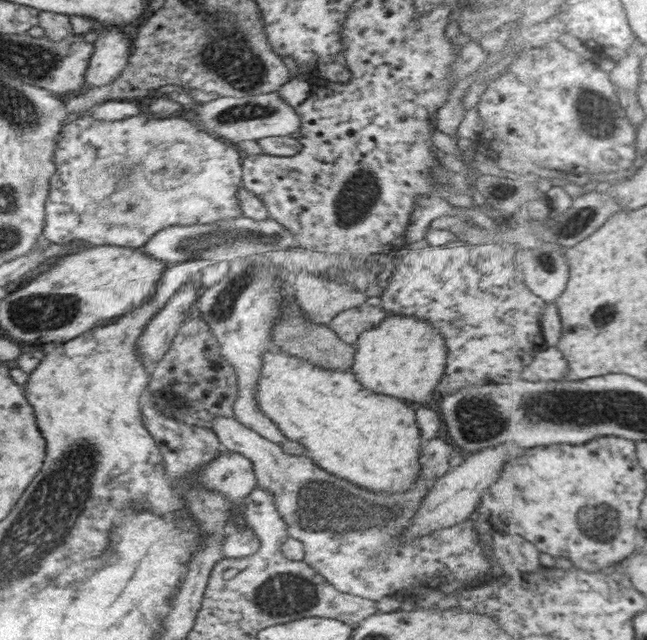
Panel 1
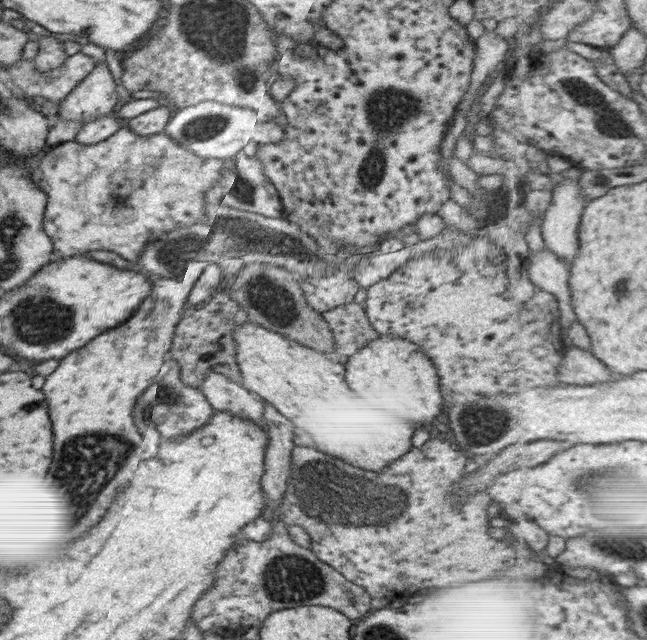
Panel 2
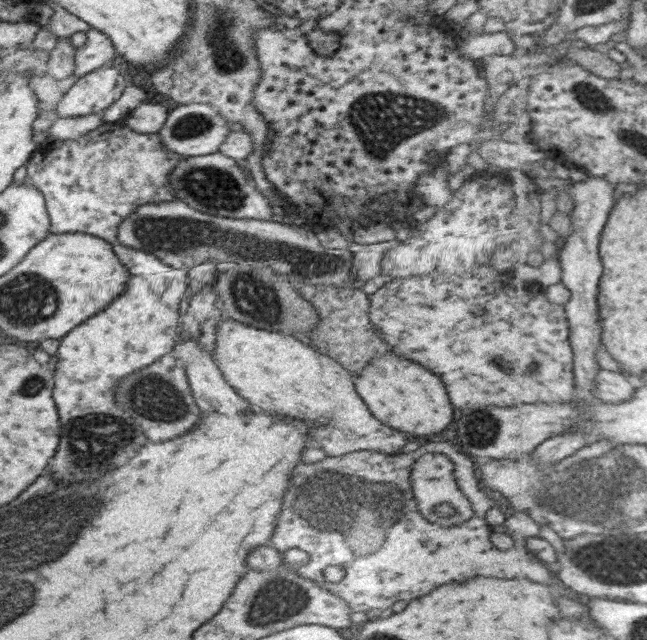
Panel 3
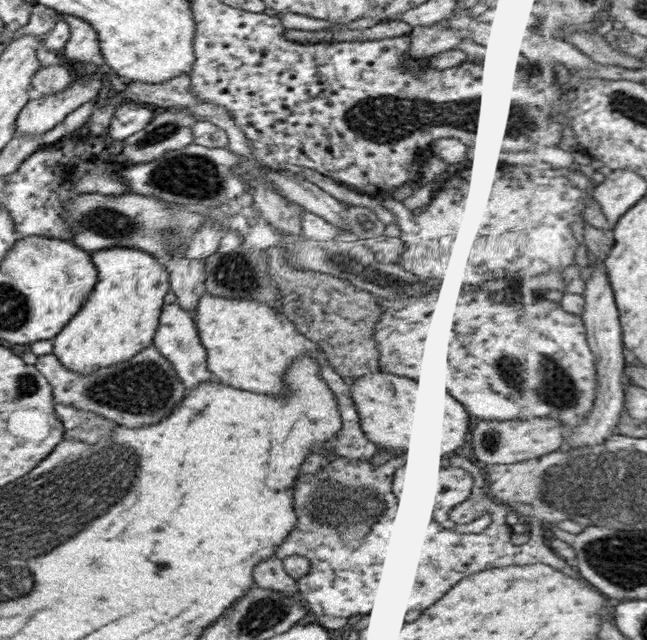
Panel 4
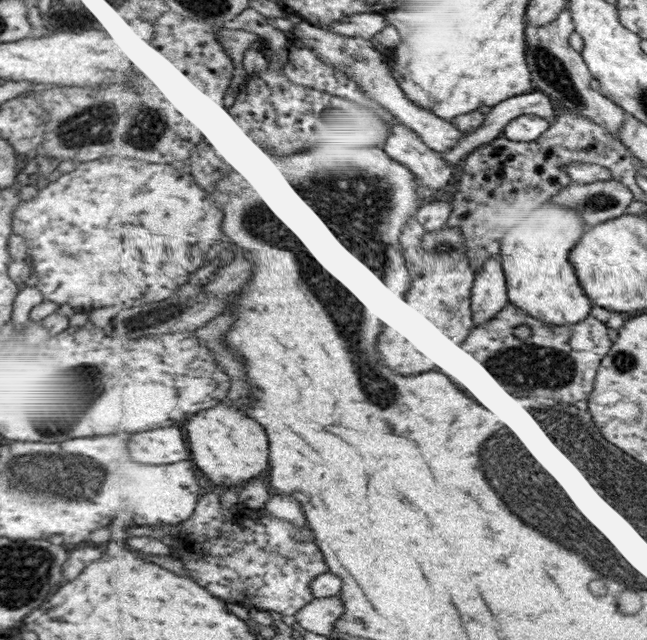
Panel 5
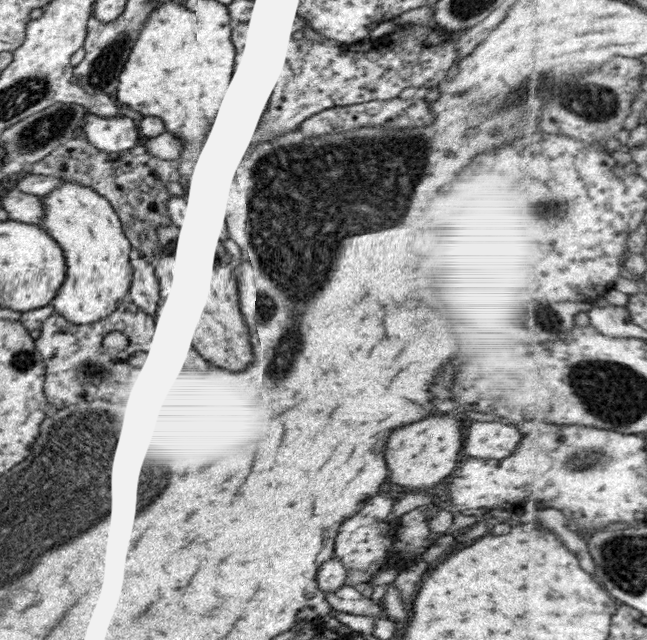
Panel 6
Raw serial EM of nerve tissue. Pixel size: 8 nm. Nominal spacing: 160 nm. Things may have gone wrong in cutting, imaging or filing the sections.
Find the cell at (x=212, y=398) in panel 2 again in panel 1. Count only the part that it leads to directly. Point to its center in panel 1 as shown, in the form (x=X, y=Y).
(x=338, y=523)

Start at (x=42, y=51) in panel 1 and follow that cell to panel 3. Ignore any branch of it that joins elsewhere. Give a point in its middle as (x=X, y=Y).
(x=98, y=51)

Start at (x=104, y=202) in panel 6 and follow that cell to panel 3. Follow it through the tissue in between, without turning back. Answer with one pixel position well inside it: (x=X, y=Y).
(x=142, y=325)

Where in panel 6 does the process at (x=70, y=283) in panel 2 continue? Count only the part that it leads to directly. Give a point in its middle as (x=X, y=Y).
(x=28, y=267)

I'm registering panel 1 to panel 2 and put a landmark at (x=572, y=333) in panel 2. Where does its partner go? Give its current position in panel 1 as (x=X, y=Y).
(x=563, y=343)

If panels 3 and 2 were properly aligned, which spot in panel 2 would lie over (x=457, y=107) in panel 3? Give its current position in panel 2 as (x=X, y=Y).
(x=459, y=102)

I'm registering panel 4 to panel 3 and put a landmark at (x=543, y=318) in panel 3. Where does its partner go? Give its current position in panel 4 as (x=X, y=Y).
(x=551, y=321)

